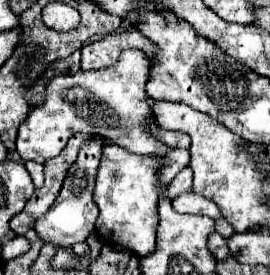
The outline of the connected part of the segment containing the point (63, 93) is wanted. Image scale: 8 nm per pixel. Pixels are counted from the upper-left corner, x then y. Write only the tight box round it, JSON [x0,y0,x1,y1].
[16,50,166,162]

